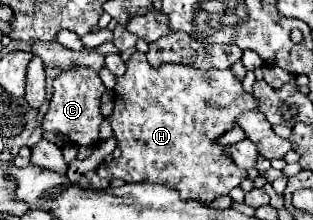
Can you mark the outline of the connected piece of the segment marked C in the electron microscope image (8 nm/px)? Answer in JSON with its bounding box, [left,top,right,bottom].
[42,67,104,147]

